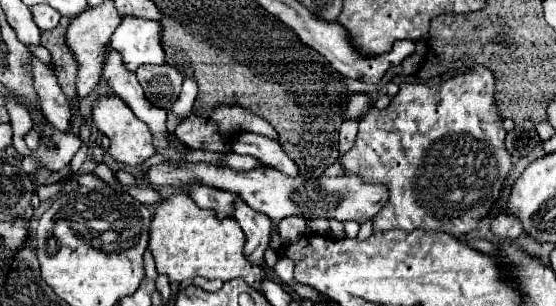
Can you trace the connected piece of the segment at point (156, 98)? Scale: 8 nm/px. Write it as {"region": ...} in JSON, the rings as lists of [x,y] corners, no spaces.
{"region":[[[167,63],[141,65],[135,71],[135,75],[137,75],[137,81],[141,83],[149,103],[153,103],[153,105],[157,105],[161,109],[169,109],[171,103],[181,93],[183,75],[177,73],[177,69],[173,69]]]}

